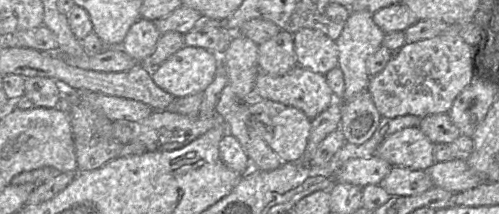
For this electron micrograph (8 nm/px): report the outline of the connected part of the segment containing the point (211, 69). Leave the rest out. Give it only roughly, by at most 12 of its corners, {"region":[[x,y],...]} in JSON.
{"region":[[184,46],[152,70],[175,98],[203,93],[220,56]]}

